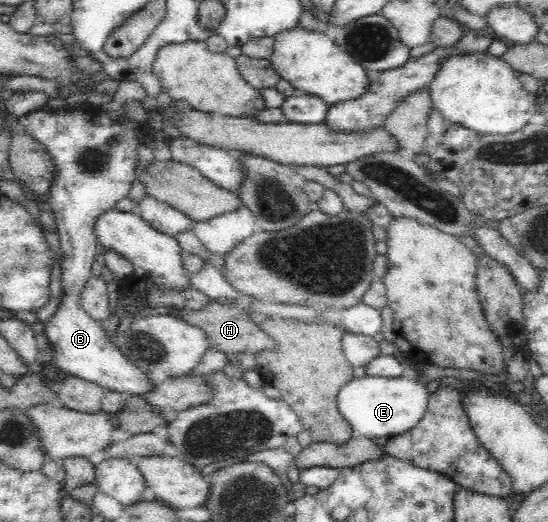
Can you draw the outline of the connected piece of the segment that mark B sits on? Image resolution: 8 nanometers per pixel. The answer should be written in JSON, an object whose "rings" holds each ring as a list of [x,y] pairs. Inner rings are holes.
{"rings":[[[86,102],[86,104],[80,104],[80,106],[72,105],[69,107],[67,105],[61,110],[45,110],[44,107],[45,106],[42,106],[42,108],[40,109],[32,110],[26,115],[18,115],[17,119],[18,123],[20,123],[20,125],[22,126],[22,132],[24,132],[25,135],[28,135],[32,139],[36,140],[44,149],[46,149],[46,153],[49,155],[50,158],[52,158],[53,164],[55,165],[55,174],[52,180],[52,184],[50,184],[50,188],[48,188],[48,202],[52,207],[53,213],[55,214],[55,219],[57,222],[57,235],[58,237],[60,237],[60,245],[62,247],[62,256],[59,262],[59,265],[61,267],[60,278],[62,296],[60,297],[60,301],[58,303],[56,312],[54,312],[53,316],[49,318],[48,321],[43,323],[40,327],[44,336],[46,336],[46,340],[48,340],[49,342],[48,347],[52,349],[52,357],[55,358],[53,364],[56,365],[59,368],[59,370],[64,370],[68,372],[68,374],[79,377],[80,379],[94,382],[100,387],[104,387],[106,390],[129,395],[144,394],[144,392],[150,392],[150,390],[152,390],[152,388],[154,388],[155,386],[152,384],[152,380],[148,377],[149,374],[146,374],[144,371],[142,371],[140,367],[128,361],[128,359],[126,359],[126,356],[120,353],[120,349],[116,347],[114,341],[110,340],[110,337],[108,337],[108,333],[106,333],[106,331],[102,329],[101,322],[92,319],[92,317],[88,315],[88,313],[84,310],[84,307],[81,305],[81,292],[83,291],[84,285],[88,282],[88,279],[91,277],[90,271],[95,261],[94,256],[96,256],[97,237],[96,234],[93,232],[92,224],[94,224],[94,220],[96,220],[96,218],[98,218],[100,214],[103,214],[103,212],[106,212],[107,210],[114,209],[116,203],[119,200],[122,200],[123,198],[126,198],[128,196],[128,192],[131,186],[134,182],[137,181],[138,178],[138,150],[140,145],[143,144],[146,146],[146,144],[149,142],[149,140],[147,140],[147,133],[150,133],[151,130],[147,129],[151,129],[151,127],[147,123],[137,125],[128,118],[121,121],[113,120],[113,118],[110,115],[105,114],[101,110],[98,104],[93,105],[89,102]]]}

